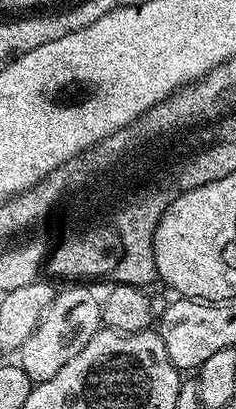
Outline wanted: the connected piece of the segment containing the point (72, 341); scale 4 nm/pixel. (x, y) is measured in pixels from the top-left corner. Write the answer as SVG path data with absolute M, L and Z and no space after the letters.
M86 284L67 286L70 286L67 290L59 289L55 293L48 312L22 345L20 364L24 372L28 372L31 383L52 380L52 376L56 376L56 372L60 372L60 368L64 368L64 364L68 364L68 360L72 360L72 356L76 356L76 352L80 352L80 348L84 348L84 344L88 344L88 340L92 340L92 336L103 329L99 295L94 295Z

